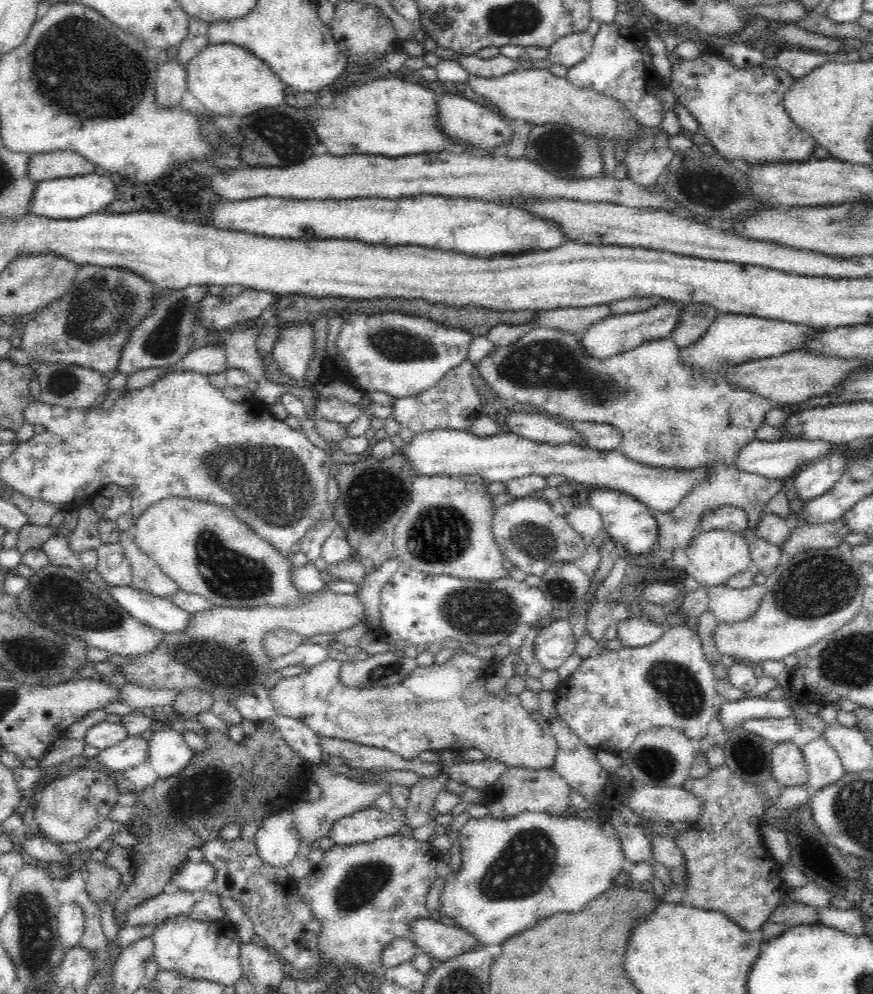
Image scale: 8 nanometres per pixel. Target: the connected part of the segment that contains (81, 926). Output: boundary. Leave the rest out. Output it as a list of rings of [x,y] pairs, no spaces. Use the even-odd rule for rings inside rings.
[[[76,903],[59,906],[57,929],[60,930],[62,945],[66,950],[80,944],[85,932],[85,918],[82,908]]]

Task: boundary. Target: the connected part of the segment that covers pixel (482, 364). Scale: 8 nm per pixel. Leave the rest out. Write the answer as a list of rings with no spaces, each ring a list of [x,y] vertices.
[[[538,327],[508,346],[495,346],[488,356],[474,364],[485,384],[504,402],[525,404],[532,409],[548,412],[549,416],[556,419],[563,417],[572,421],[612,424],[622,433],[619,450],[630,460],[656,468],[694,470],[698,466],[709,466],[709,477],[701,485],[696,485],[682,502],[670,511],[673,517],[684,518],[682,524],[660,524],[660,538],[656,540],[655,550],[666,551],[666,555],[676,550],[686,550],[692,538],[701,533],[698,525],[700,516],[720,506],[741,508],[748,513],[754,526],[762,512],[762,506],[770,502],[783,485],[782,481],[738,471],[734,467],[734,458],[748,442],[755,439],[756,429],[764,424],[764,415],[776,404],[742,387],[730,385],[722,377],[722,371],[708,372],[700,367],[682,363],[678,360],[678,350],[679,346],[669,337],[656,338],[646,340],[623,354],[600,360],[590,357],[584,351],[578,334]]]

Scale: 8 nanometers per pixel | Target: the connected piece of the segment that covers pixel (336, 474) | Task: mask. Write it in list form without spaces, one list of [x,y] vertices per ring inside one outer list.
[[[397,451],[386,460],[368,457],[356,463],[334,463],[330,476],[338,484],[338,496],[333,518],[345,530],[347,541],[359,556],[368,575],[376,571],[385,560],[397,557],[394,531],[408,503],[412,500],[413,482],[418,476],[414,467]]]

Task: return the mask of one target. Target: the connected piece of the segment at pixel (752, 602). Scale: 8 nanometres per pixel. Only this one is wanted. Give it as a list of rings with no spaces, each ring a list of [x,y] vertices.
[[[718,585],[707,587],[708,609],[710,609],[718,622],[734,624],[743,620],[748,620],[754,616],[765,595],[765,585],[752,585],[743,589],[736,589],[728,585]]]

